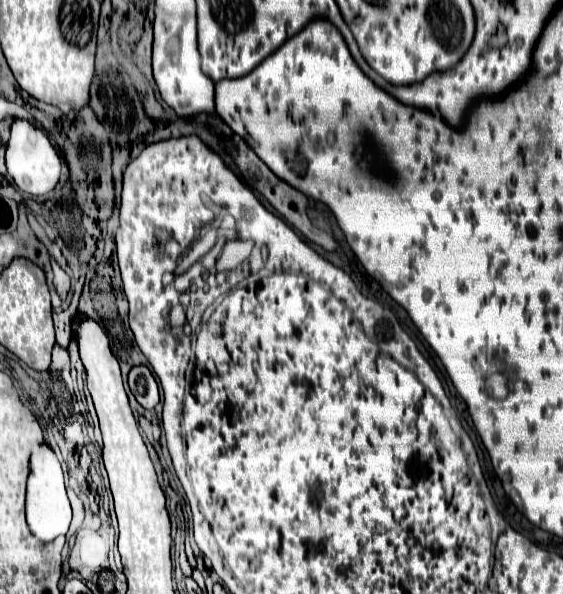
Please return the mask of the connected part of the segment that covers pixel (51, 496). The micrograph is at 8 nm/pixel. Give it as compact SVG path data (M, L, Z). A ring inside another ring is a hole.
M44 443L38 447L32 455L32 465L30 465L30 477L28 477L28 493L26 493L26 519L30 525L30 531L40 539L40 541L52 541L58 535L66 535L70 527L70 501L66 497L66 487L64 487L64 475L62 467L54 455L54 451Z

